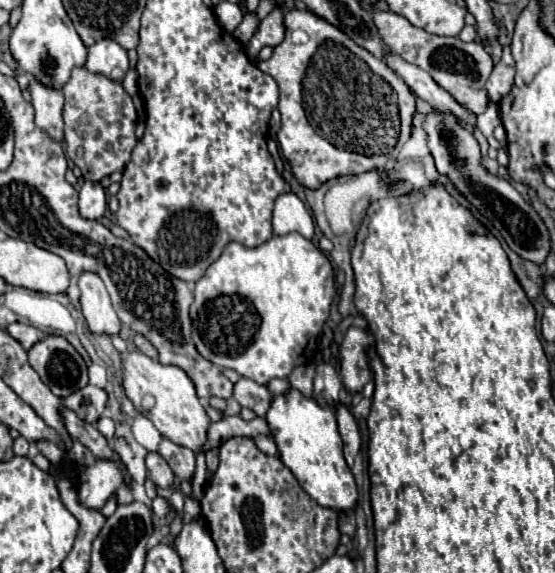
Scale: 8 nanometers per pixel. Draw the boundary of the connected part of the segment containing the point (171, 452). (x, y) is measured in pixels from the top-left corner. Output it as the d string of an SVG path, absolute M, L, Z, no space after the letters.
M162 439L158 453L166 459L166 463L170 465L170 469L174 471L174 475L180 481L188 481L194 477L194 469L196 469L196 459L194 453L186 447L178 447L168 439Z

